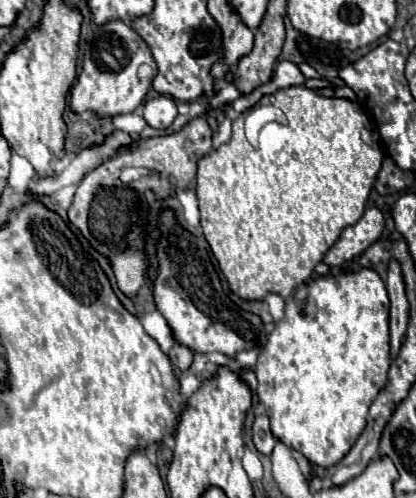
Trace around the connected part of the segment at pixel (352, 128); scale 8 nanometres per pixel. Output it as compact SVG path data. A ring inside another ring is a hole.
M303 85L277 89L267 101L285 113L287 125L265 129L265 135L261 135L261 143L255 149L245 137L243 113L233 121L231 141L203 157L197 169L203 235L231 285L231 291L241 299L263 299L267 293L289 297L297 285L305 283L327 249L339 239L341 231L363 215L383 161L383 151L379 147L361 141L361 131L369 119L355 101L323 97Z

